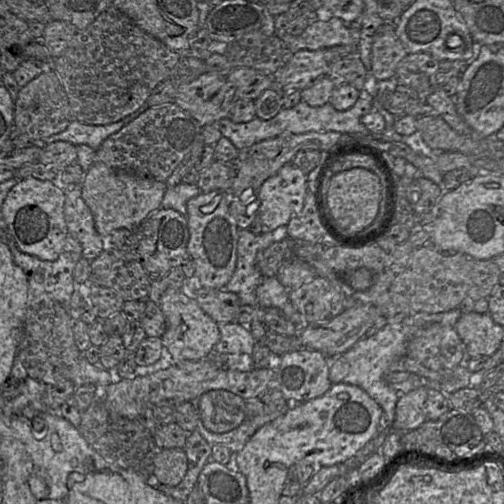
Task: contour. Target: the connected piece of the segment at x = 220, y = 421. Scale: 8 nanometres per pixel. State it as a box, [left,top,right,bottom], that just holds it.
[191,367,290,454]

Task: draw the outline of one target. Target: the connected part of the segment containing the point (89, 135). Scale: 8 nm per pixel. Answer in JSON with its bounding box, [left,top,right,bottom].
[37,103,151,150]

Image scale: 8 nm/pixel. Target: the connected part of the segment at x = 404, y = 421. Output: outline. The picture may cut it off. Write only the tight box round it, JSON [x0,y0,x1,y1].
[391,386,428,432]

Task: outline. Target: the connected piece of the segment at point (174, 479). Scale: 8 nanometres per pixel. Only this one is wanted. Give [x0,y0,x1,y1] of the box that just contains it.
[154,448,188,486]

